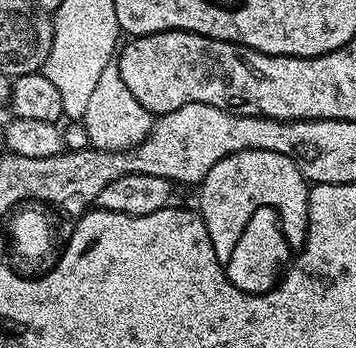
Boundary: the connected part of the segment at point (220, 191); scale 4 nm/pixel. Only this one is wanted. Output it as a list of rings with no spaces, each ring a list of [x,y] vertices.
[[[243,151],[222,157],[222,161],[218,161],[218,165],[214,165],[198,185],[198,210],[206,225],[206,233],[210,233],[214,257],[218,257],[220,263],[226,263],[256,209],[276,207],[291,199],[307,200],[309,190],[304,174],[296,168],[294,161],[290,161],[290,157],[282,157],[282,153]]]

